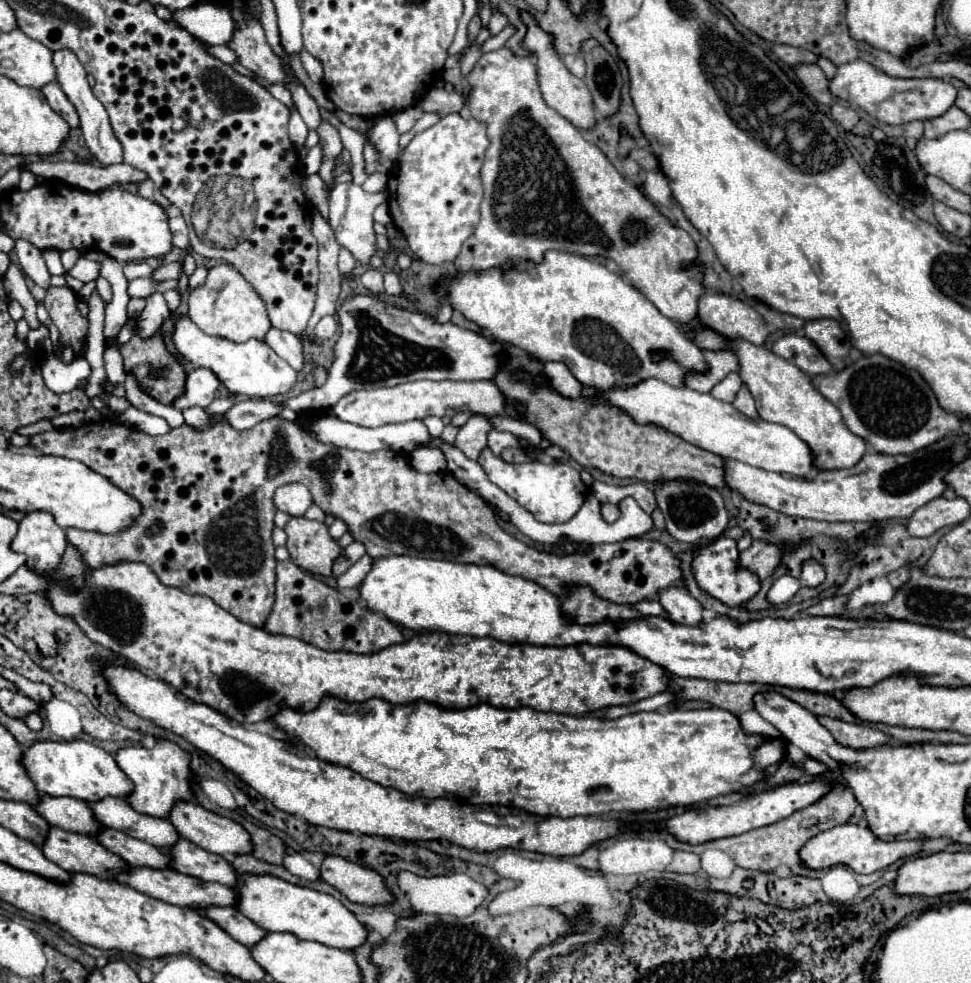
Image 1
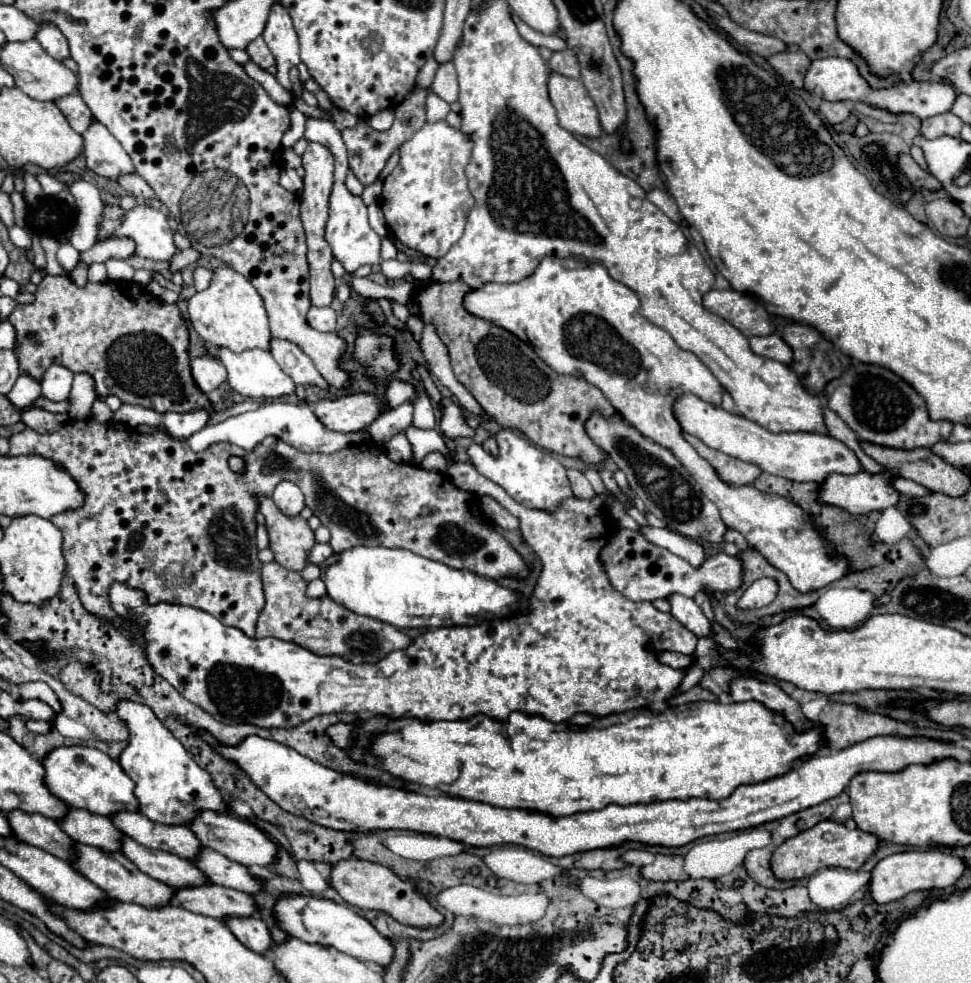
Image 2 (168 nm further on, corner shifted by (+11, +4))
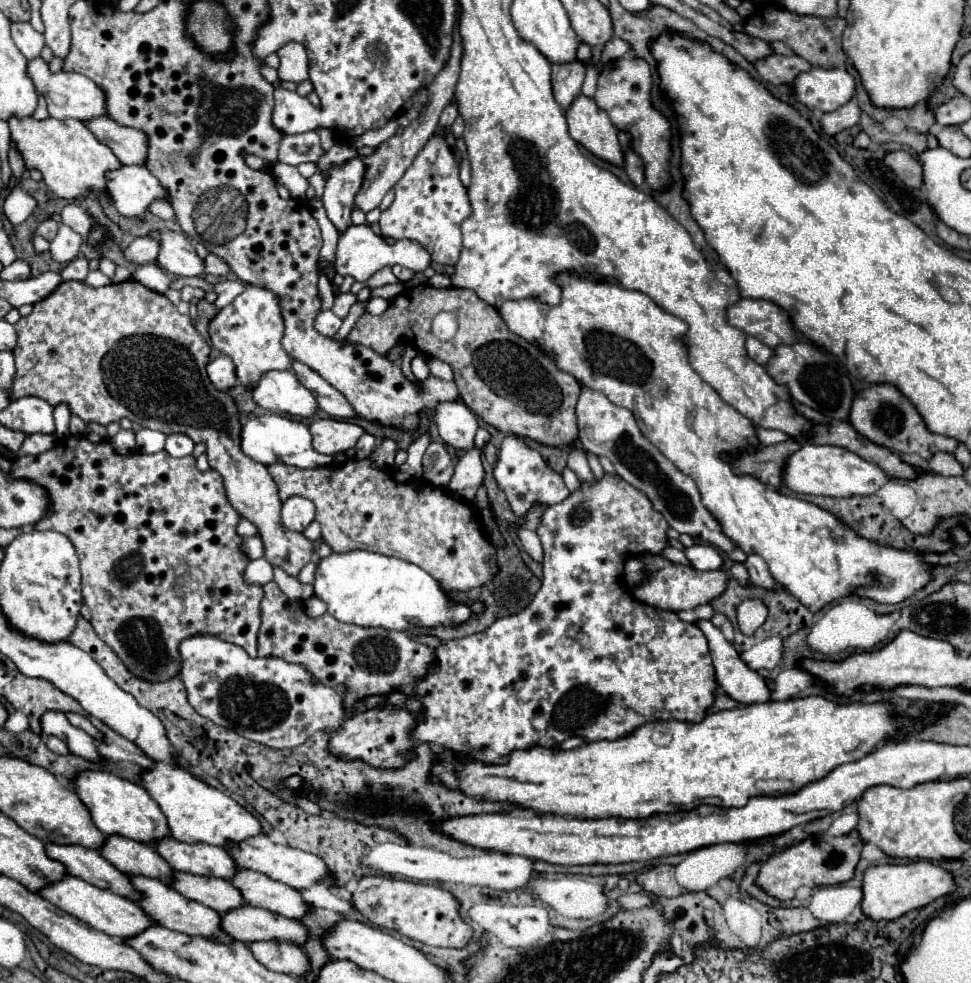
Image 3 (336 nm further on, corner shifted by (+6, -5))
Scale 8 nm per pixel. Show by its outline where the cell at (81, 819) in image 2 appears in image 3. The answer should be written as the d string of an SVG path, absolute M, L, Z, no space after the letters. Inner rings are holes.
M109 836L101 848L101 856L127 876L157 878L165 884L173 882L173 868L149 844L141 844L123 836Z

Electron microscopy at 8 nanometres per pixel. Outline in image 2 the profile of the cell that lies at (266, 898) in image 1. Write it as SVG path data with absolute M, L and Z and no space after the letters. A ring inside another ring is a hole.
M280 895L280 899L276 899L276 903L274 903L272 917L276 919L276 925L292 937L298 937L306 943L318 943L318 945L334 947L346 955L352 955L360 961L376 963L380 967L386 967L392 959L392 953L394 953L388 937L380 935L370 925L368 919L358 915L348 905L340 905L340 903L334 903L330 899L324 899L324 897Z

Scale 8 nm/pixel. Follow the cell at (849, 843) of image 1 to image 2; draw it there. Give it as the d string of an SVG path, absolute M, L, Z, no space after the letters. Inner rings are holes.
M820 821L816 827L808 831L800 831L800 835L786 839L772 855L772 871L778 879L804 879L822 867L846 867L846 869L860 869L868 857L878 849L880 839L872 833L864 833L858 827L848 829L844 823L838 821Z

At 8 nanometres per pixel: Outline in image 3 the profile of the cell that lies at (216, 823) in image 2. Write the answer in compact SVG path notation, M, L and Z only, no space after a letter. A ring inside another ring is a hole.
M259 834L259 836L253 836L241 844L235 844L235 846L229 846L227 852L233 856L233 860L241 866L241 868L247 868L247 870L257 870L261 874L267 874L269 878L273 880L279 880L279 882L285 882L289 884L291 888L295 890L305 890L317 882L321 882L325 876L329 876L329 868L327 864L315 856L315 854L309 854L309 852L303 852L303 850L295 850L291 846L281 846L281 844L273 844L265 834Z

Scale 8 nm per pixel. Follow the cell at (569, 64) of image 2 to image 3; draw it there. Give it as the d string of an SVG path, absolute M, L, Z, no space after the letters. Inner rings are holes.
M575 60L567 64L553 64L553 96L563 110L569 110L573 100L581 94L581 84L585 78L585 64Z

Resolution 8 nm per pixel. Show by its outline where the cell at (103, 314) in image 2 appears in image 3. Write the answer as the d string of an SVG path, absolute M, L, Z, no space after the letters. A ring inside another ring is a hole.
M125 280L121 284L109 284L103 288L93 288L85 282L61 282L53 294L33 306L29 316L15 324L15 330L19 344L13 350L17 372L13 378L11 400L37 396L51 406L67 404L71 414L85 422L107 426L111 422L119 422L121 418L129 418L139 428L151 428L163 434L185 432L195 444L205 442L209 466L221 474L229 504L233 504L241 518L247 518L257 526L265 548L265 560L279 566L289 576L297 576L301 568L315 558L313 542L301 532L291 532L283 526L277 484L273 482L267 466L257 464L241 452L241 422L235 400L229 396L229 392L213 388L205 370L209 364L211 346L189 322L189 316L181 316L177 306L171 304L167 296L153 292L135 280Z

